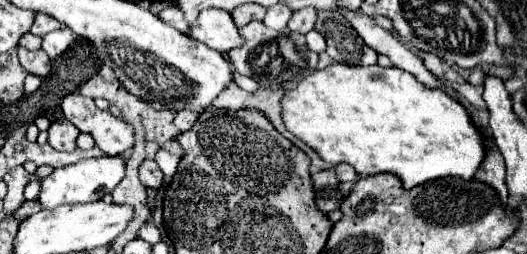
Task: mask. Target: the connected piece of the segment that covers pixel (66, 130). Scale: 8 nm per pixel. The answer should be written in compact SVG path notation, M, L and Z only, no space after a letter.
M54 121L48 129L48 143L50 147L54 147L56 151L74 151L76 149L76 137L80 135L80 131L70 123L70 121Z

